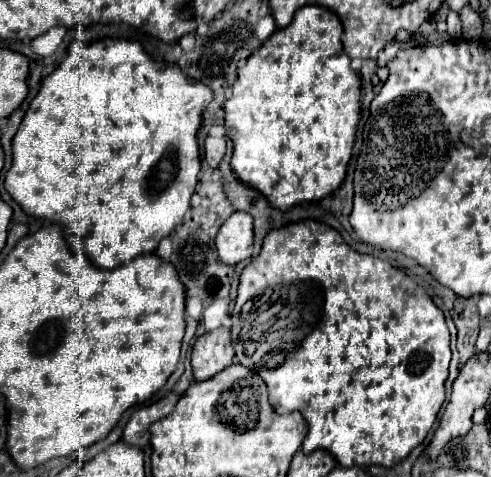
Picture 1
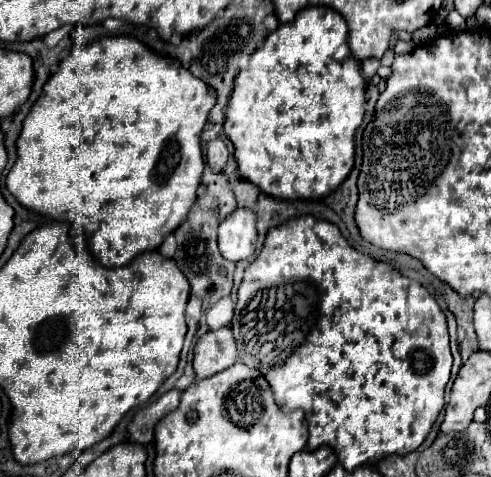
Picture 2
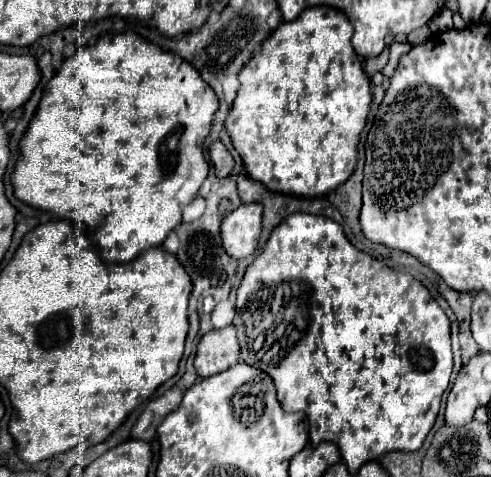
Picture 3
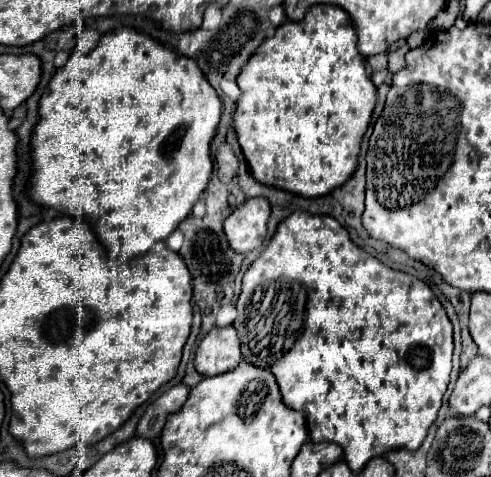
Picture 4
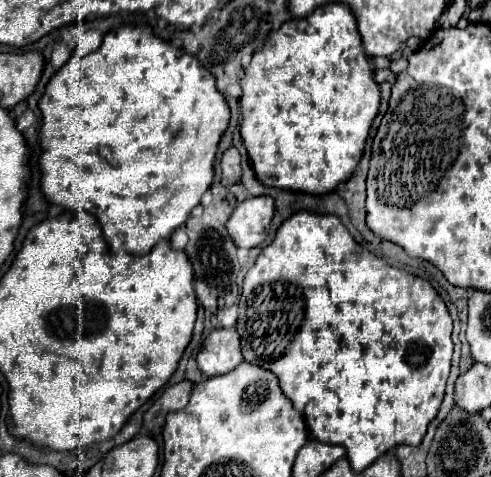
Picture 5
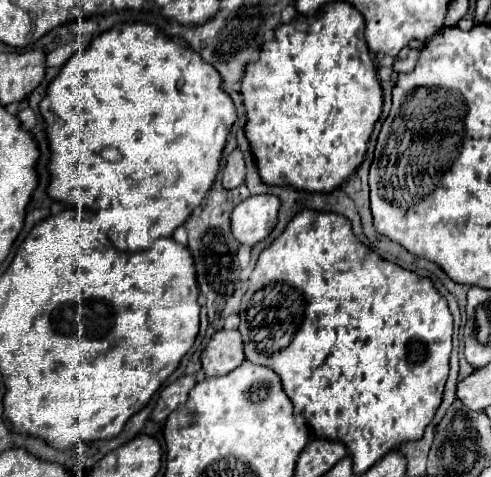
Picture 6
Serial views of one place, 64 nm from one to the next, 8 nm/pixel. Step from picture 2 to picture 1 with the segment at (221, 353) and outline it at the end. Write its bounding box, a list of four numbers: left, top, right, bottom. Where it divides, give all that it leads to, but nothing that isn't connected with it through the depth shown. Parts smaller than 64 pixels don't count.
[192,328,234,380]

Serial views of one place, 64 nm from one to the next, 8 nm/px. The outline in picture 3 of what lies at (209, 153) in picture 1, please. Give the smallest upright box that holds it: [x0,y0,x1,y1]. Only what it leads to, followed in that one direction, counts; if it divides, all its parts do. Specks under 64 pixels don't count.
[210,140,234,178]

